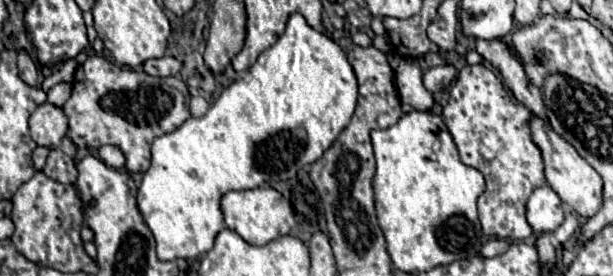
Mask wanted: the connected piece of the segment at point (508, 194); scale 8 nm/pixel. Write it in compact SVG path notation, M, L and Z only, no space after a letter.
M478 64L478 66L464 66L458 72L450 88L450 100L442 110L442 118L454 138L454 144L458 146L460 160L480 170L486 178L486 192L478 198L482 232L486 236L508 238L508 240L524 240L532 236L532 228L526 220L526 200L530 192L542 186L546 180L542 170L542 154L540 154L540 148L534 144L532 132L530 132L530 110L508 96L502 80L490 68L486 68L484 64Z

